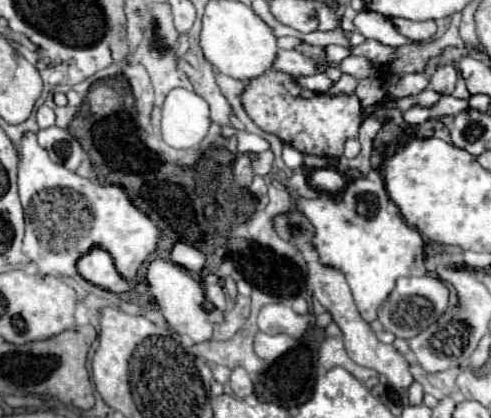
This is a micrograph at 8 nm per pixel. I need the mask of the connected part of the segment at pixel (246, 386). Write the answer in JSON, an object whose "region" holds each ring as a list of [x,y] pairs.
{"region":[[[237,367],[231,371],[231,381],[229,381],[233,393],[239,397],[239,399],[245,399],[247,395],[253,393],[253,383],[251,383],[251,377],[249,373],[243,369],[243,367]]]}

